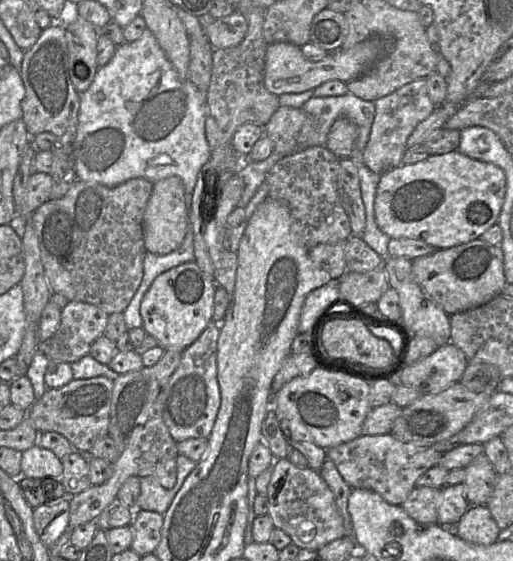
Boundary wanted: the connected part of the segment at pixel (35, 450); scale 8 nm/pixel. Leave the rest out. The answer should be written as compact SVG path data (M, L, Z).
M37 442L22 452L21 475L27 478L53 478L60 480L63 473L62 461L51 450Z

